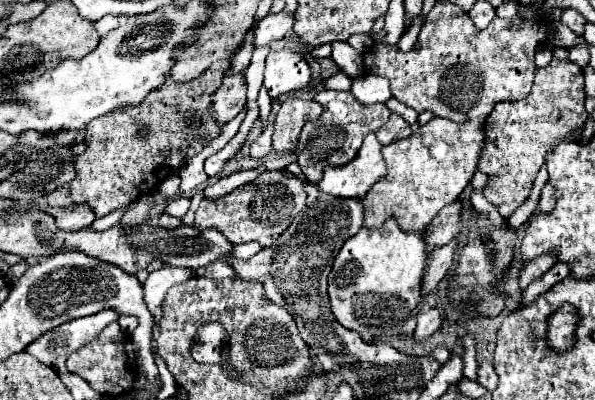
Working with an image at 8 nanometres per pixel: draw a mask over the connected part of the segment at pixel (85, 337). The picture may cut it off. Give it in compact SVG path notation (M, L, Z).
M101 310L87 318L77 318L67 322L65 326L57 326L45 334L45 338L37 338L33 346L29 346L29 354L33 354L39 362L53 366L53 370L67 372L65 363L67 356L95 338L109 322L115 322L119 316L113 310Z

